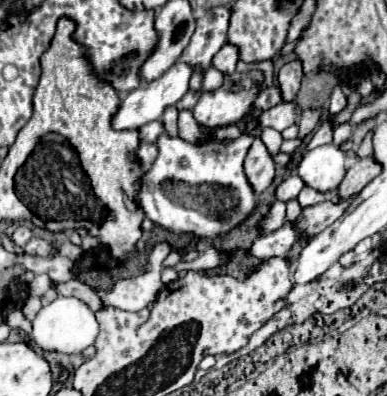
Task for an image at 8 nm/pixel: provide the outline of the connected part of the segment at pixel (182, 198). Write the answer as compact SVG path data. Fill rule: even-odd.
M163 133L157 141L159 155L153 167L143 175L139 191L139 205L145 217L173 233L191 233L201 241L213 237L223 239L249 215L245 213L241 217L239 211L249 209L241 207L239 201L257 203L257 195L243 169L243 159L251 143L253 139L249 135L241 135L233 141L207 141L195 145L181 137L169 137Z

